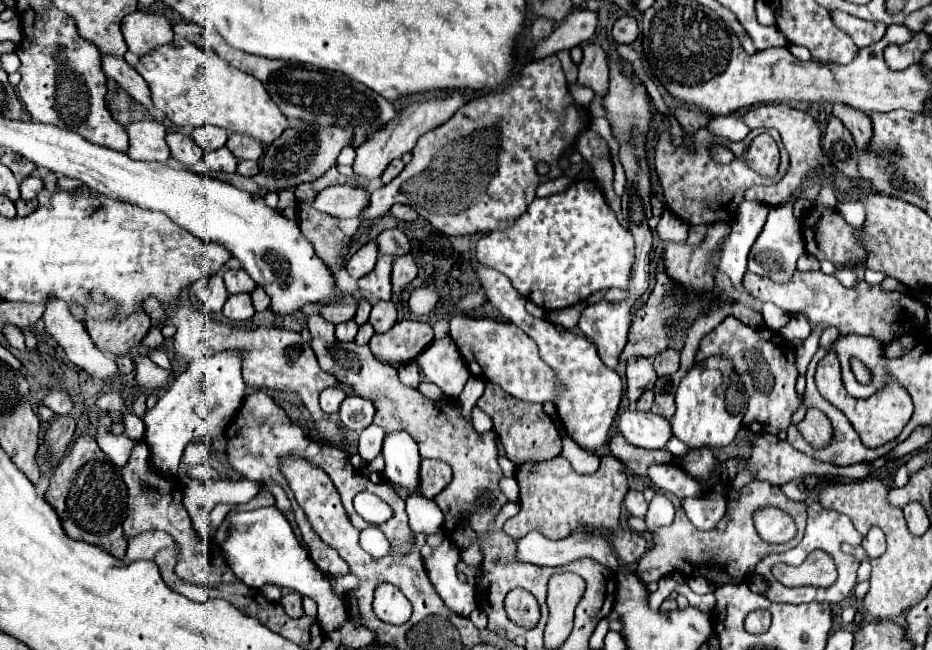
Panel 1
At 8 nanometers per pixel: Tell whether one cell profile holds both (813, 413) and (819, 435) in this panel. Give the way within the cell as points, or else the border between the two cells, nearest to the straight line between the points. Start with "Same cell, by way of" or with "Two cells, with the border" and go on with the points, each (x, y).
Same cell, by way of (820, 434)

